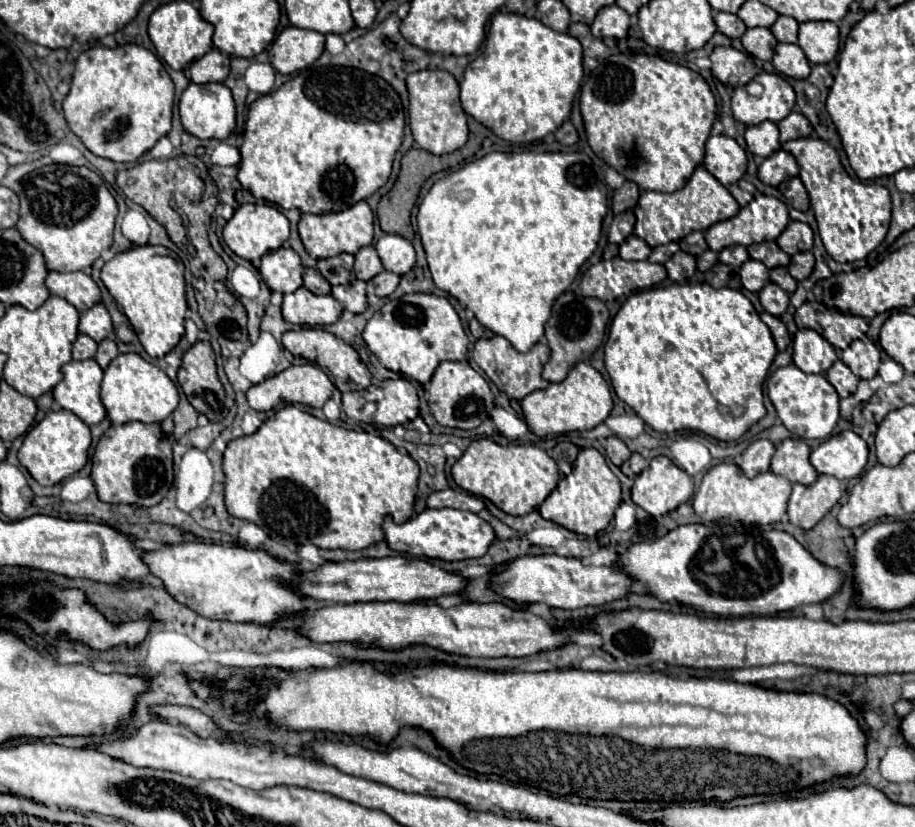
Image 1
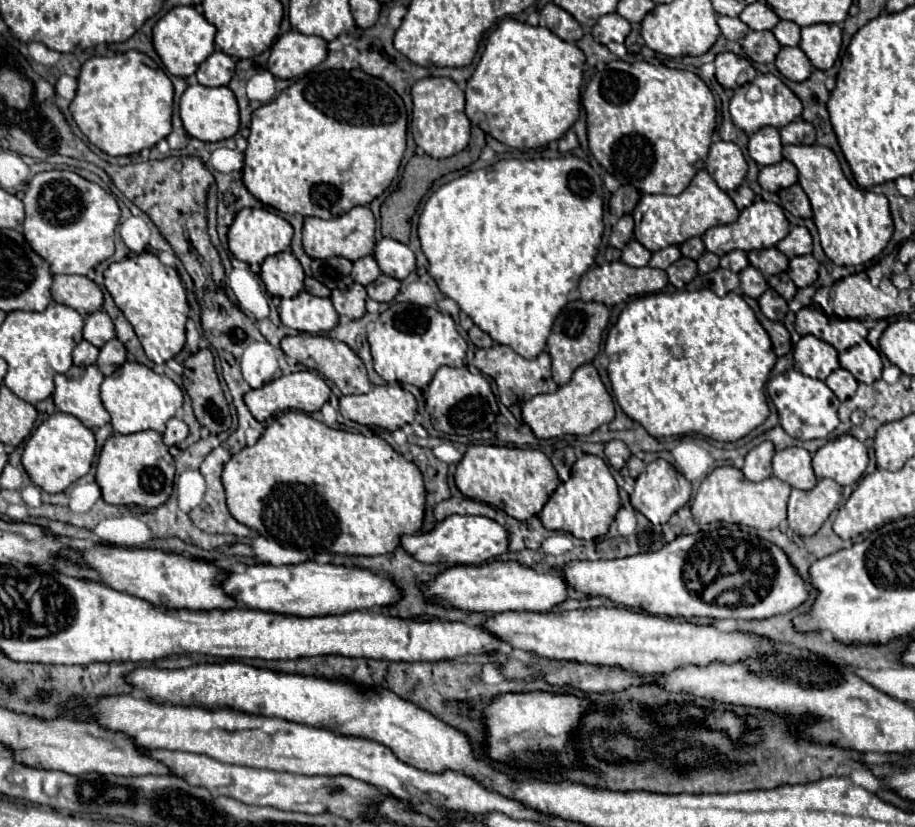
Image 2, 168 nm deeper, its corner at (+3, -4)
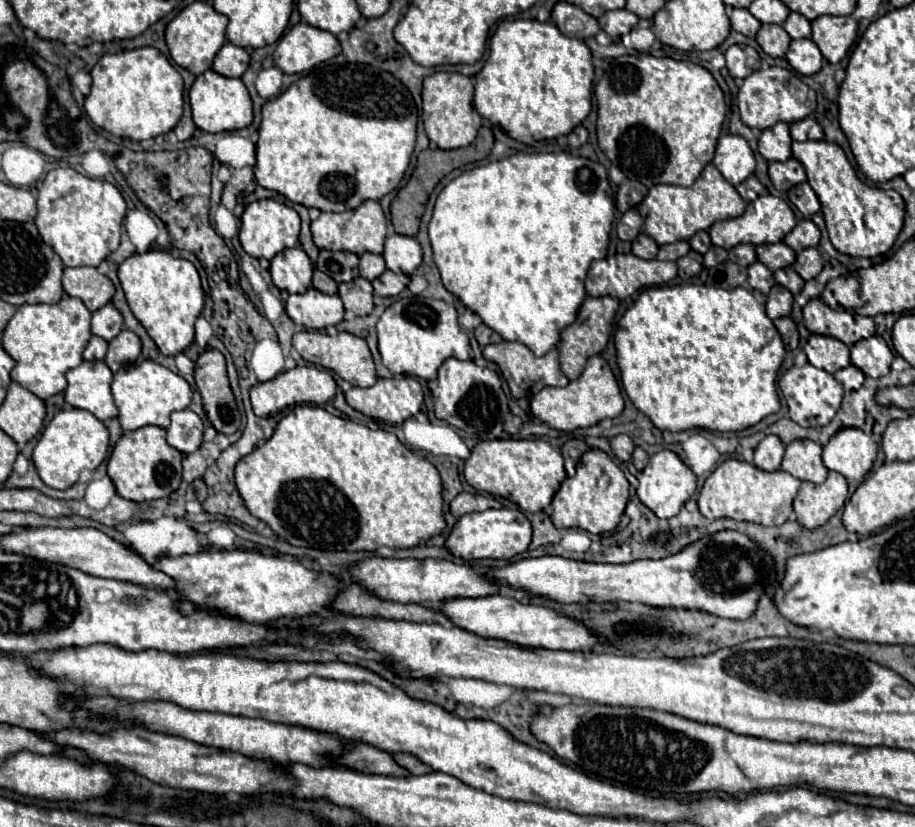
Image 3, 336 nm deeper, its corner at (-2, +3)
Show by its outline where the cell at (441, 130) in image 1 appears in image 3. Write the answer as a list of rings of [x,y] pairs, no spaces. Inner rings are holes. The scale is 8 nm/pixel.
[[[433,73],[423,81],[423,125],[429,141],[439,149],[457,149],[473,143],[481,115],[473,107],[473,79],[461,73]]]

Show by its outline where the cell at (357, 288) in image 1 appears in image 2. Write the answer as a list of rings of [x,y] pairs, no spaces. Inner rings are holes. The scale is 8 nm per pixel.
[[[354,284],[350,286],[346,292],[340,292],[340,290],[332,290],[332,302],[334,302],[334,308],[340,316],[346,316],[350,320],[358,320],[366,314],[366,290],[362,284]]]

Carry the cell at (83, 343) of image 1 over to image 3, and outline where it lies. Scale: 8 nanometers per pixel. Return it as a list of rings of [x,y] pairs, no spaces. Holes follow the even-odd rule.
[[[93,335],[91,341],[89,341],[89,345],[87,345],[85,351],[83,351],[83,359],[85,359],[85,361],[103,359],[105,353],[107,353],[107,341],[101,339],[101,337],[97,337],[97,335]]]

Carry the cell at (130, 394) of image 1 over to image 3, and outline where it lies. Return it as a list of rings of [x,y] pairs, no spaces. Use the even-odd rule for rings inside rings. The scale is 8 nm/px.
[[[143,357],[131,365],[125,365],[113,375],[111,393],[119,409],[119,423],[125,431],[135,431],[145,425],[157,425],[157,427],[167,429],[169,415],[173,411],[187,409],[193,397],[191,385],[181,375],[169,371],[167,367],[151,359],[143,359]]]

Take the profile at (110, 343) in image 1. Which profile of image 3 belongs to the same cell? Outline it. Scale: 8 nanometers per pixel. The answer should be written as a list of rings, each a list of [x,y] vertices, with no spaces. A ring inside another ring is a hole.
[[[121,331],[109,343],[109,351],[105,355],[105,363],[115,373],[123,365],[137,361],[139,355],[141,355],[141,341],[139,341],[139,337],[135,333],[131,333],[131,331]]]

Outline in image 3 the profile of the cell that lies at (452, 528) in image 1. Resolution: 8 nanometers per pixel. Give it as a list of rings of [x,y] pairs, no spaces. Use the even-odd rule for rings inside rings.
[[[487,509],[481,513],[467,513],[457,519],[449,533],[445,547],[465,561],[473,559],[511,559],[523,553],[531,541],[531,525],[519,509]]]

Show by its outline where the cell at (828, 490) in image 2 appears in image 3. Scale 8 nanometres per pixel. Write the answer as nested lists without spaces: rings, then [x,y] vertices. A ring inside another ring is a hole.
[[[829,471],[827,481],[813,485],[809,481],[801,483],[801,489],[793,501],[797,523],[805,529],[817,529],[835,515],[847,499],[847,479],[841,473]]]

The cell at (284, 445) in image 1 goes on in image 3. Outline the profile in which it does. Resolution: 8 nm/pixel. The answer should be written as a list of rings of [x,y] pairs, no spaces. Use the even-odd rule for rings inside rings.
[[[301,404],[295,407],[289,415],[285,415],[275,431],[273,437],[267,439],[263,445],[255,447],[249,455],[237,461],[235,465],[235,485],[239,495],[245,501],[245,507],[249,513],[261,521],[265,521],[279,537],[283,537],[287,543],[295,547],[315,547],[315,549],[325,549],[325,551],[375,551],[377,547],[397,547],[397,549],[407,549],[415,547],[421,539],[429,539],[433,535],[439,535],[445,529],[445,519],[443,519],[443,499],[441,499],[441,477],[437,469],[423,457],[417,457],[413,451],[409,451],[391,431],[383,429],[369,429],[361,423],[353,423],[349,419],[341,419],[337,415],[327,413],[325,409],[315,405]]]

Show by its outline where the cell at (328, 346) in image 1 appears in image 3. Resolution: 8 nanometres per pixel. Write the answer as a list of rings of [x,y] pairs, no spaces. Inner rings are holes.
[[[301,331],[301,333],[293,335],[293,347],[299,351],[299,355],[305,361],[335,371],[339,377],[343,377],[351,385],[371,387],[377,381],[371,351],[361,337],[355,337],[351,333],[329,335],[329,333],[323,333],[323,331]]]

